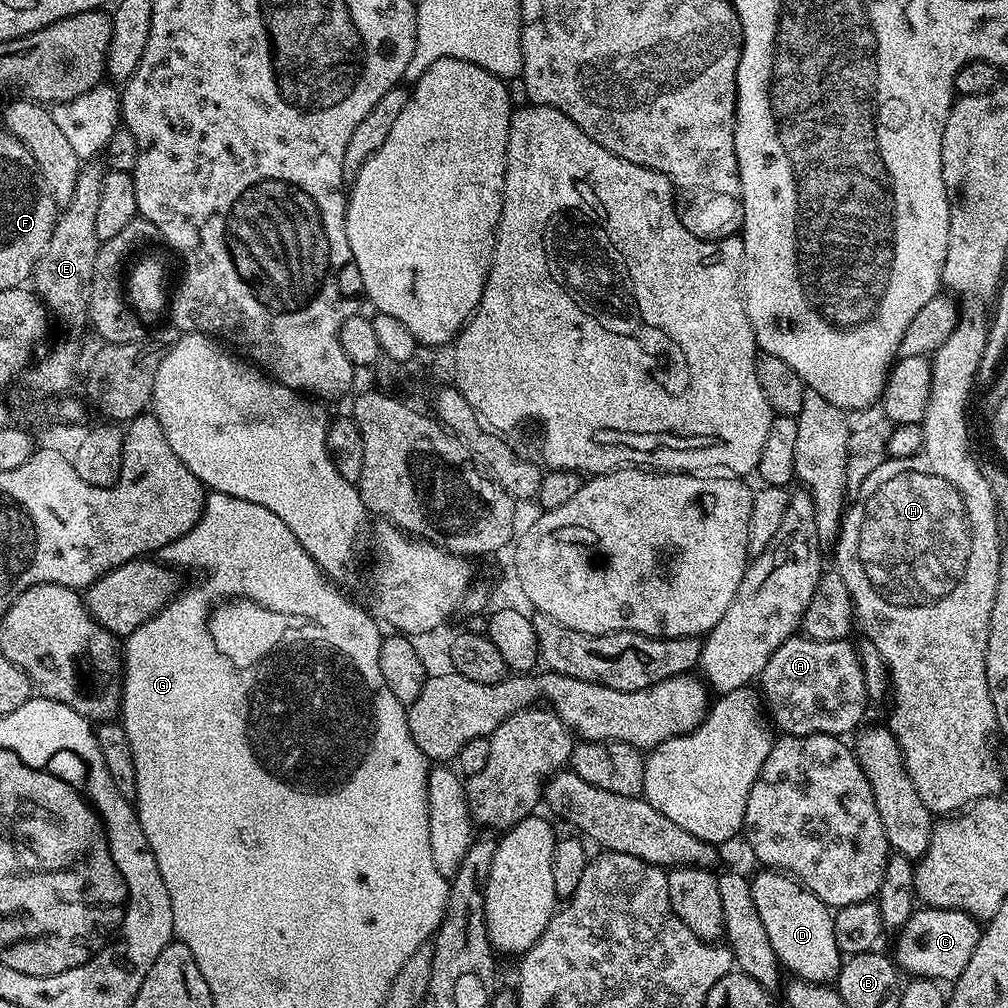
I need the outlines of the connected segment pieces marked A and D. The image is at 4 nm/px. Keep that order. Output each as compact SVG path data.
M797 634L782 646L778 646L770 662L766 662L764 671L758 677L758 688L762 693L767 715L774 721L777 729L781 728L781 733L789 736L809 736L824 732L827 736L843 737L844 732L855 733L861 727L864 704L869 703L869 698L864 689L859 651L853 645L851 648L848 643L847 639L810 640L803 634Z
M760 870L757 876L751 877L754 906L758 909L758 918L762 918L762 926L770 937L770 946L774 946L774 954L780 959L781 969L792 971L791 975L798 980L815 984L831 985L840 973L842 953L838 942L834 942L834 912L823 904L815 894L804 887L799 880L779 871Z

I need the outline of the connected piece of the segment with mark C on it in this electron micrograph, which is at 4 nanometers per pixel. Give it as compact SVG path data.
M917 907L899 929L894 960L909 977L927 978L937 982L954 982L966 970L970 954L980 941L981 925L970 914L945 908Z

